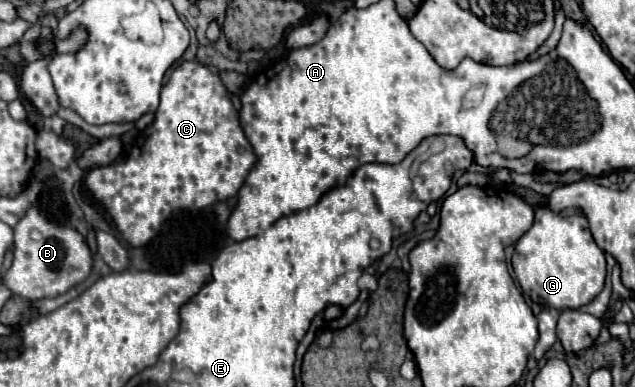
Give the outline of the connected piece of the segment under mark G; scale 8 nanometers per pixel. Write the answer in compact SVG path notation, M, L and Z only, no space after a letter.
M548 207L534 209L534 225L516 241L512 255L514 275L522 291L538 305L552 309L580 309L604 287L606 259L596 245L582 213L556 213Z

